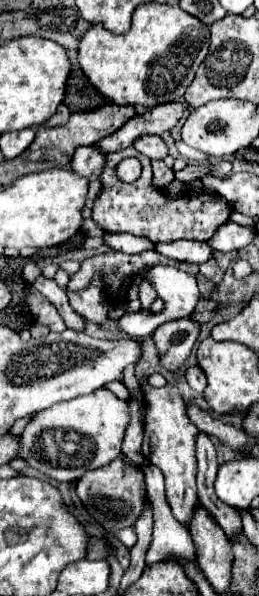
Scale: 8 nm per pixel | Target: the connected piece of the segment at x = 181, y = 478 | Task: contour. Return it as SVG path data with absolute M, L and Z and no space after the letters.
M146 380L142 382L144 400L146 400L146 422L144 422L144 442L142 454L148 462L156 464L166 480L166 500L172 508L172 514L180 524L188 526L192 514L200 506L196 492L196 432L198 428L188 420L184 412L184 400L176 386L166 384L164 388L148 388Z

